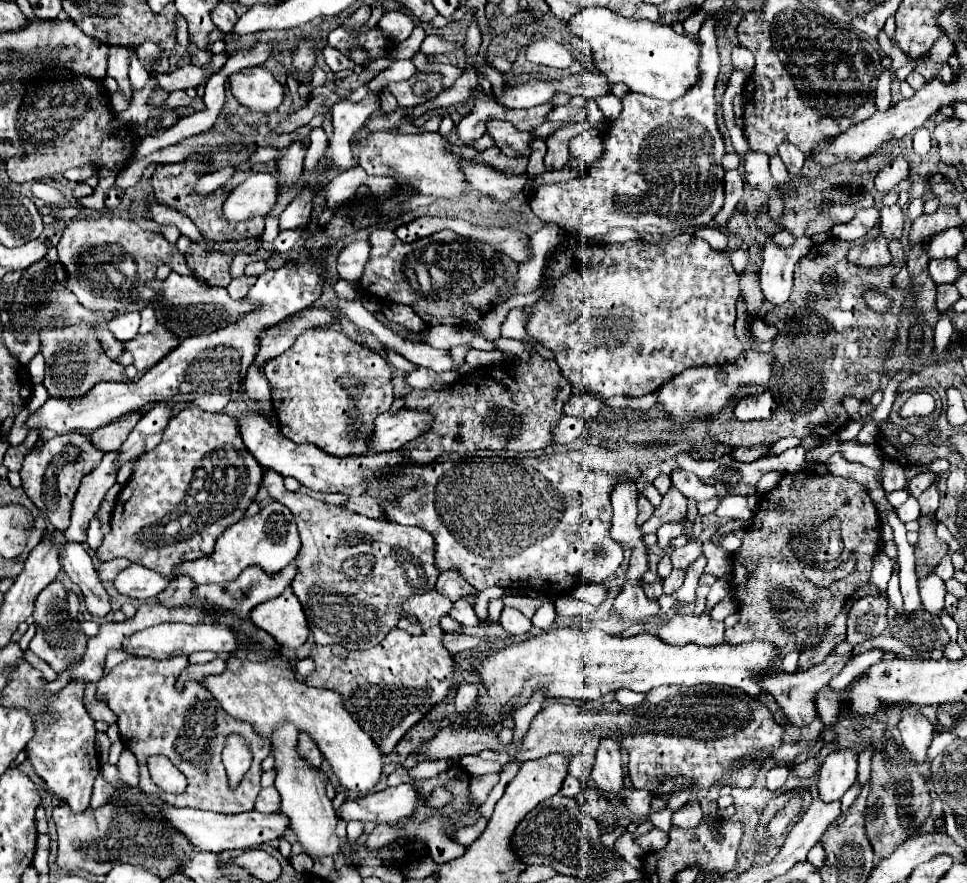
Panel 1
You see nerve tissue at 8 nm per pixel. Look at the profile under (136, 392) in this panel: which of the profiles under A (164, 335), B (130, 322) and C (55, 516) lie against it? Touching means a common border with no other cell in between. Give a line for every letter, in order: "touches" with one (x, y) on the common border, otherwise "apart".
A: touches (162, 358)
B: apart
C: touches (70, 432)

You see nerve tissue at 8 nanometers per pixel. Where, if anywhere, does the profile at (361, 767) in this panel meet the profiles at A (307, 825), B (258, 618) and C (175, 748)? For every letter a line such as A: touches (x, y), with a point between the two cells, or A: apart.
A: touches (281, 724)
B: touches (265, 632)
C: touches (234, 716)

